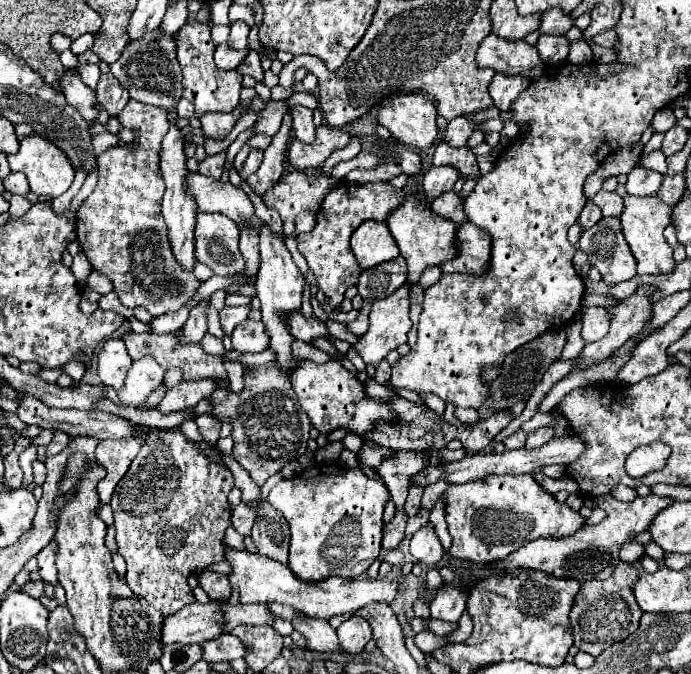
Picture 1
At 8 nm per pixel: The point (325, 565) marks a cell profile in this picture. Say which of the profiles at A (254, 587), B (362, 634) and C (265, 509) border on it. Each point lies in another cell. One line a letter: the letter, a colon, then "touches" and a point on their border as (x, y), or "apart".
A: touches (320, 581)
B: apart
C: touches (288, 527)

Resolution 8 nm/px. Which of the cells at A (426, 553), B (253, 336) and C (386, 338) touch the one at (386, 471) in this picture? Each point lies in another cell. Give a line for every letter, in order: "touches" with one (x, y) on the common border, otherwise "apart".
A: apart
B: apart
C: apart

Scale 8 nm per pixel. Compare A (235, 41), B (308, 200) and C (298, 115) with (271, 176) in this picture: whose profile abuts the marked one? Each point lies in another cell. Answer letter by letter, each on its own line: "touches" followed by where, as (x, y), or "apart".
A: apart
B: touches (273, 186)
C: touches (291, 119)

